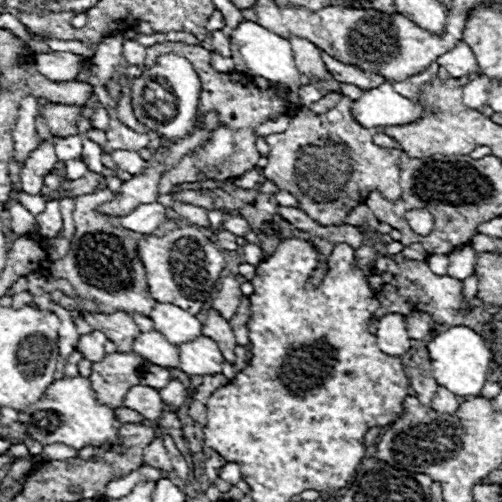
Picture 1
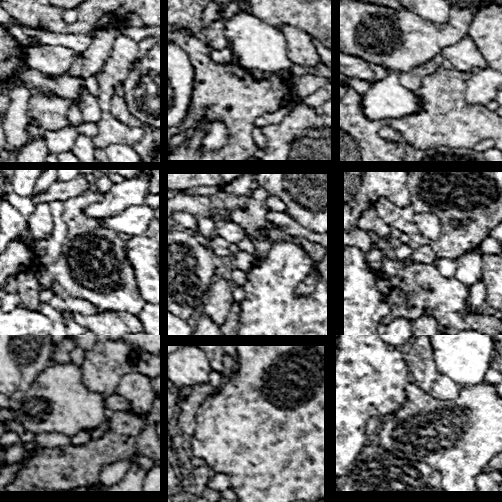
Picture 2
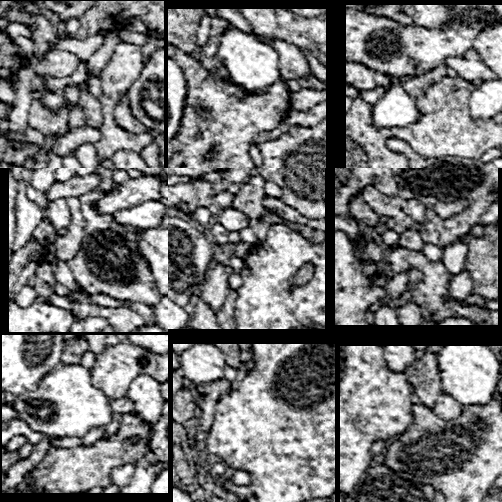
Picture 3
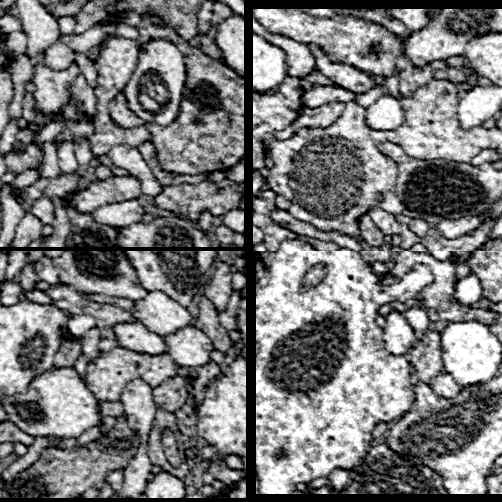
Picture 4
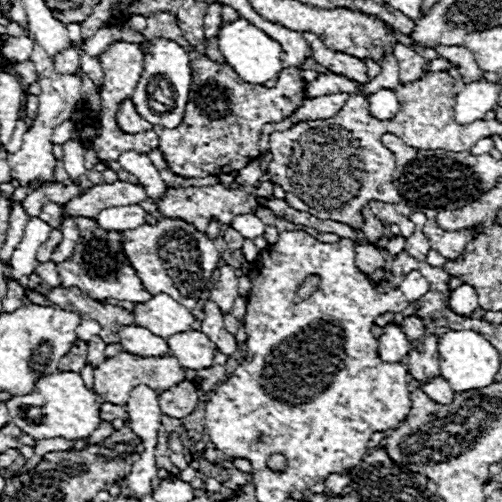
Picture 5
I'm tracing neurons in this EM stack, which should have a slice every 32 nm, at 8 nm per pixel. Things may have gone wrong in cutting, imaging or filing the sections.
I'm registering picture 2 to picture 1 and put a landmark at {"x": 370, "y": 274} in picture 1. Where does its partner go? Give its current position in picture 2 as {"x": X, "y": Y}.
{"x": 379, "y": 278}

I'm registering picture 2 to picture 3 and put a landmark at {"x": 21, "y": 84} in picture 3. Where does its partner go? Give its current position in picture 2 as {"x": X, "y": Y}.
{"x": 17, "y": 78}

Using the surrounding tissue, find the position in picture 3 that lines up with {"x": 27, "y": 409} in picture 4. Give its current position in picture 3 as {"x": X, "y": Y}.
{"x": 35, "y": 405}

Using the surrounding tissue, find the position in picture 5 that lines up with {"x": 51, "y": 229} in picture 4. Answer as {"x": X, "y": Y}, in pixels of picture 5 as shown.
{"x": 59, "y": 234}

